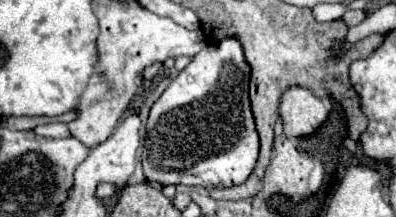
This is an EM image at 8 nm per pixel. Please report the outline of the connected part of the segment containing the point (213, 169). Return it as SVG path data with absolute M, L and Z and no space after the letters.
M225 38L215 46L205 46L197 56L193 56L191 64L179 72L177 78L171 80L171 84L167 86L167 90L161 94L161 98L153 104L151 112L149 112L149 120L147 120L147 140L145 140L145 148L143 148L143 156L141 156L141 164L143 164L143 172L145 172L145 180L147 182L157 182L161 186L167 184L185 184L185 186L203 186L203 188L227 188L227 186L237 186L243 184L249 174L255 168L257 156L259 156L259 136L255 130L255 122L251 116L251 106L249 106L249 64L245 62L243 50L239 40L235 38Z

